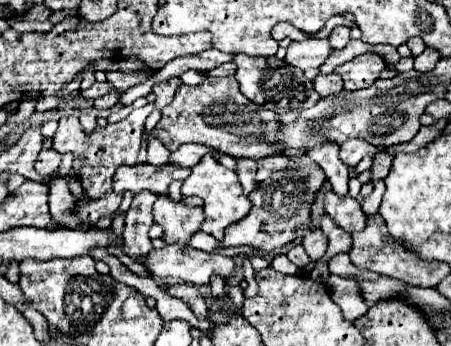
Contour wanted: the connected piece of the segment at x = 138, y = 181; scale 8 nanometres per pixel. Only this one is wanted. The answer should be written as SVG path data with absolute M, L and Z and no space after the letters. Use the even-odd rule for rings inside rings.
M135 164L135 166L119 166L113 176L113 192L131 190L151 190L155 194L167 194L167 188L171 180L185 180L189 176L189 170L181 170L177 166L165 164L165 166L153 166L153 164Z

